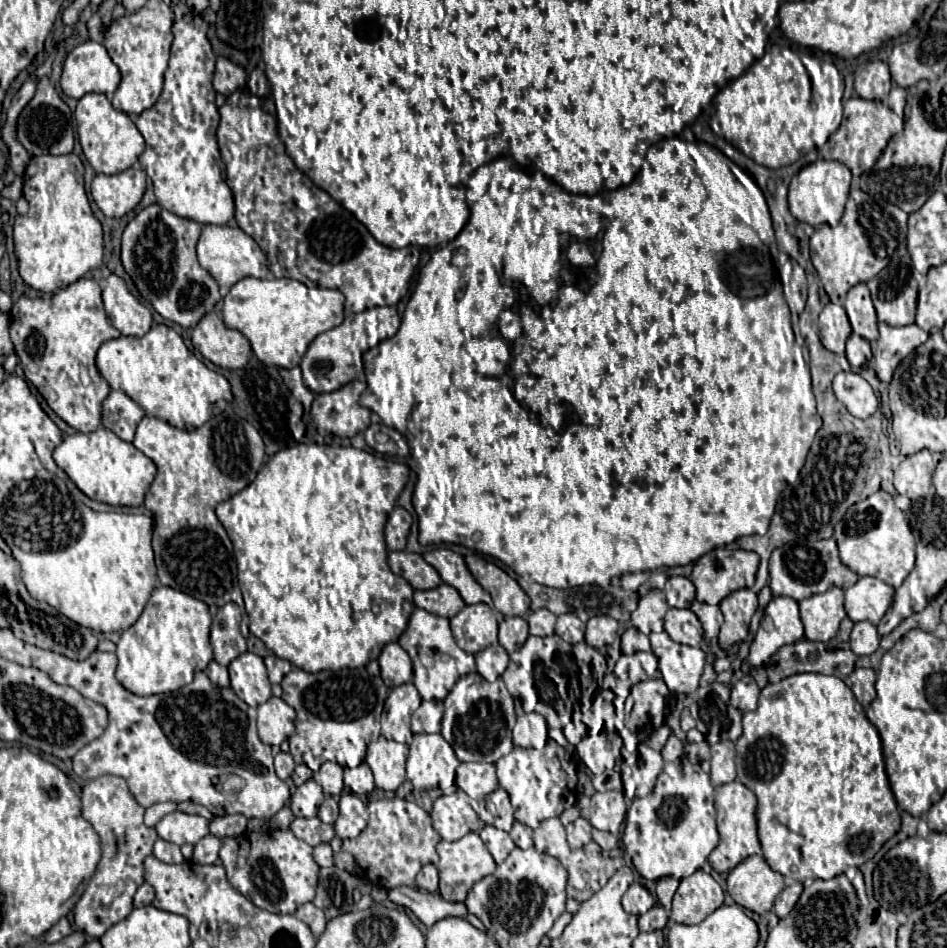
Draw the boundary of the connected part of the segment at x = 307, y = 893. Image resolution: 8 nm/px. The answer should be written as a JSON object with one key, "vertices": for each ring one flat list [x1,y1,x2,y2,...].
{"vertices":[[291,830,249,832,247,836,221,838,219,858,227,870,229,884,267,912,295,914,299,906,315,898,319,866,313,860,313,848,295,838]]}

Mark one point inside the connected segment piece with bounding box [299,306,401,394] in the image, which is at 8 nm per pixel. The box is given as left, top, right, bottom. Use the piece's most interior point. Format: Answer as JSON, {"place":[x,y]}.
{"place":[334,358]}

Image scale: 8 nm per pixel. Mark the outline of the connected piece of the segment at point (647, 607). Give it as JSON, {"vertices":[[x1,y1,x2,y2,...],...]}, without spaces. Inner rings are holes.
{"vertices":[[651,590,647,596,639,600,637,610,631,614,631,624,639,628,643,634,663,632,667,610,669,604,665,600,665,594,661,590]]}

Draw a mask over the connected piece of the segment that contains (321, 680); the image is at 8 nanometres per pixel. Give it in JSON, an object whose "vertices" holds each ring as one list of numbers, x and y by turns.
{"vertices":[[345,668,337,672,309,674,291,670,283,682,283,700,297,712,295,734,289,738,295,764,307,764,313,772,327,760,355,768,365,760,365,750,379,736,379,718,389,688,381,678,371,676,365,668]]}

